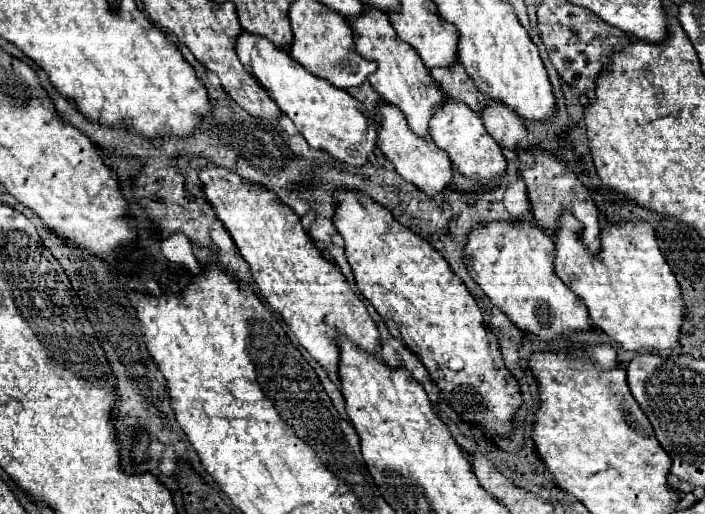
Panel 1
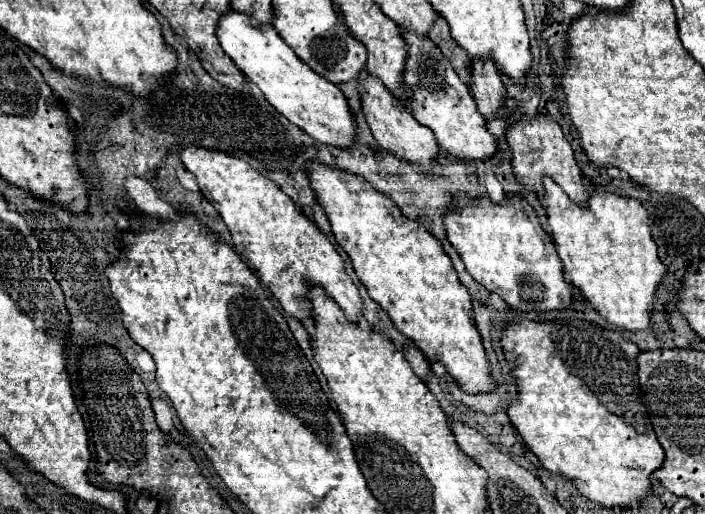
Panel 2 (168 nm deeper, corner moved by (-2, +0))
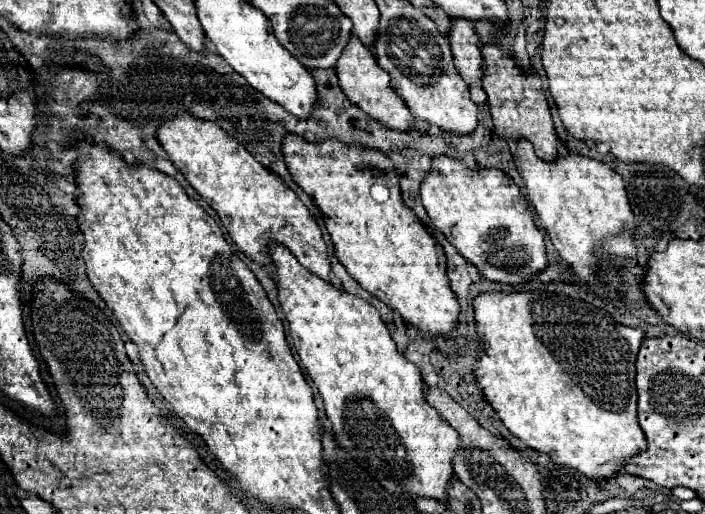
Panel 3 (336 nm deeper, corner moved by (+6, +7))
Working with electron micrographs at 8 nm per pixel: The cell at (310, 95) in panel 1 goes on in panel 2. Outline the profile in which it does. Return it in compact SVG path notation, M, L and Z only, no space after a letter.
M230 11L220 19L216 35L222 49L236 63L236 67L260 87L270 105L274 105L274 109L290 123L324 145L350 147L356 141L356 121L348 107L348 99L344 99L344 93L334 83L326 81L306 63L302 63L296 53L280 39L272 25L260 27L256 19Z

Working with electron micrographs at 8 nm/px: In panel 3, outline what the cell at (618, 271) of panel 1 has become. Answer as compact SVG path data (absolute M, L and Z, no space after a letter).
M528 140L514 144L516 168L524 180L528 198L548 232L554 248L572 266L574 274L600 284L596 276L594 252L610 252L618 256L636 256L634 244L634 214L620 174L610 166L566 150L554 162L544 162L534 154Z

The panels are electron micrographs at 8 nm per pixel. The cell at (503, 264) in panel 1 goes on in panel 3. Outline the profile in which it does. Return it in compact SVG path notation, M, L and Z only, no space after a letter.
M438 156L420 184L420 200L432 224L484 278L518 286L546 268L546 250L528 202L512 182L498 168L468 168L462 160Z

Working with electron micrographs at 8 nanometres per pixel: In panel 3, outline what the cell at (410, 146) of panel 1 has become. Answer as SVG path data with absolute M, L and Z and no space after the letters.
M352 34L350 42L346 44L340 60L336 62L336 76L338 84L344 90L344 94L366 114L382 122L386 128L394 130L412 130L412 112L406 108L406 104L396 96L396 92L390 86L390 76L378 66L374 54L360 44L360 40Z

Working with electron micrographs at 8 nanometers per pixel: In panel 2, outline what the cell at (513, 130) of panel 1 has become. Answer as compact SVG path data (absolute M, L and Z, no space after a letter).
M490 59L474 61L470 91L478 105L478 111L482 113L482 117L486 121L498 117L498 111L502 109L502 105L508 97L502 77Z

